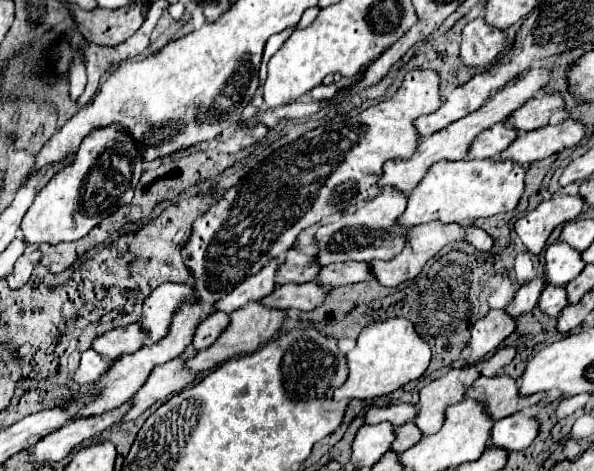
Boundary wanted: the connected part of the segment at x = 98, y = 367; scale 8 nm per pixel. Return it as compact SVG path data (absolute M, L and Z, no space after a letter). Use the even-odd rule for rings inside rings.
M93 349L85 351L81 357L81 365L79 365L77 373L73 375L75 383L79 383L81 387L89 387L89 383L95 383L97 379L101 379L101 375L105 375L105 371L109 371L109 363L111 363L111 359L97 355L97 351L93 351Z

